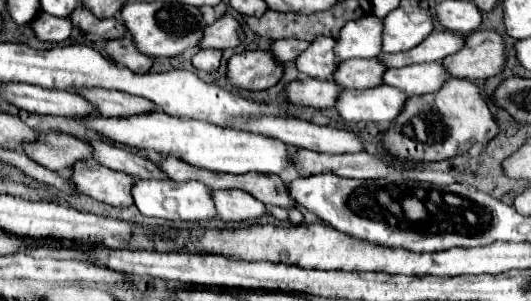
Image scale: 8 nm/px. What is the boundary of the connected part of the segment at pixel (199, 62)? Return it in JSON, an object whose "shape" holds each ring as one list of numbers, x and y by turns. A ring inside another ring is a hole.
{"shape":[[199,50,193,56,193,66,197,70,205,70,205,72,213,72,219,68,221,64,221,50]]}

